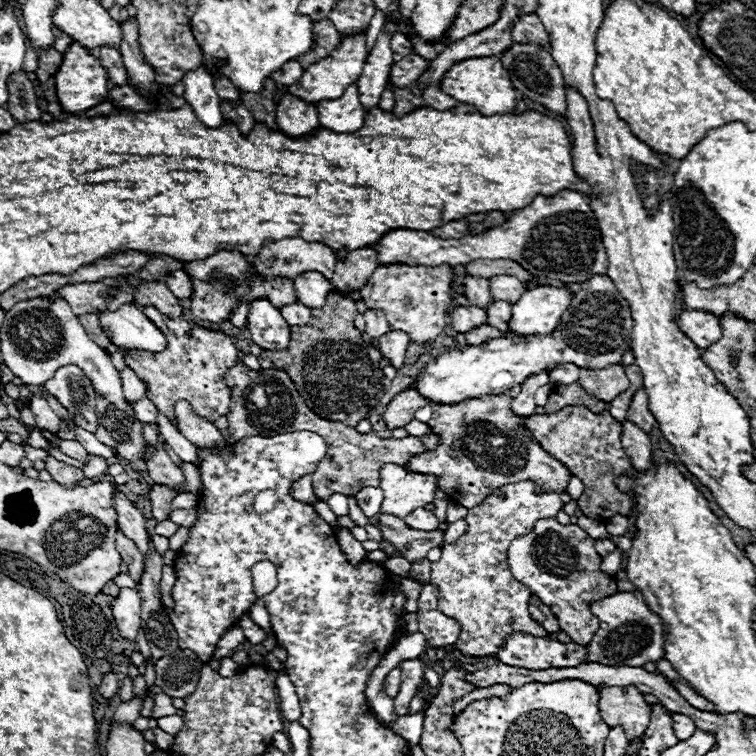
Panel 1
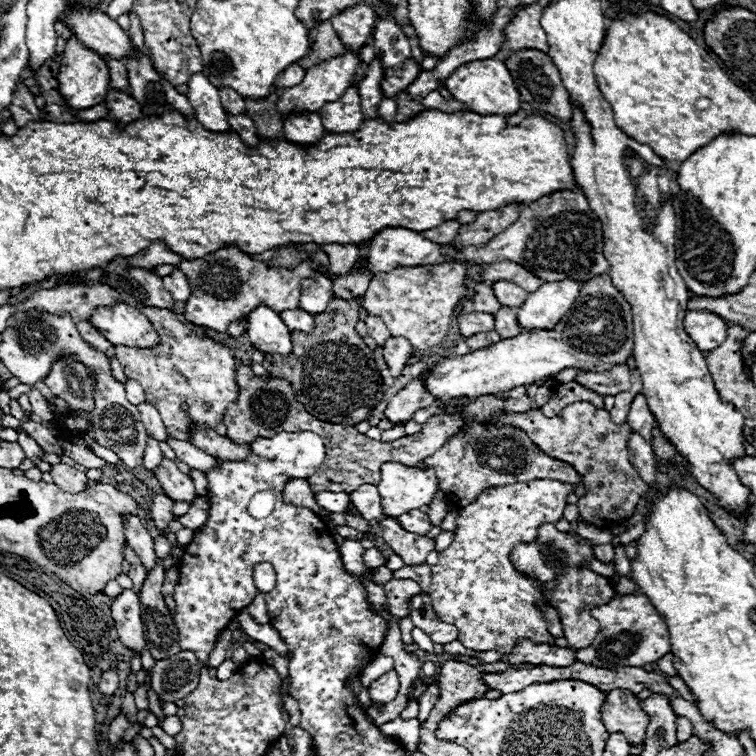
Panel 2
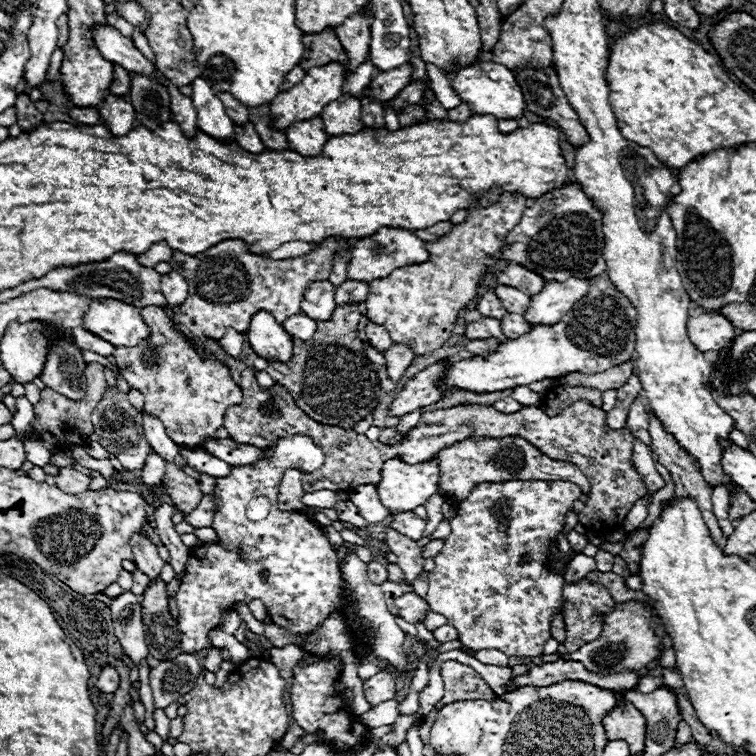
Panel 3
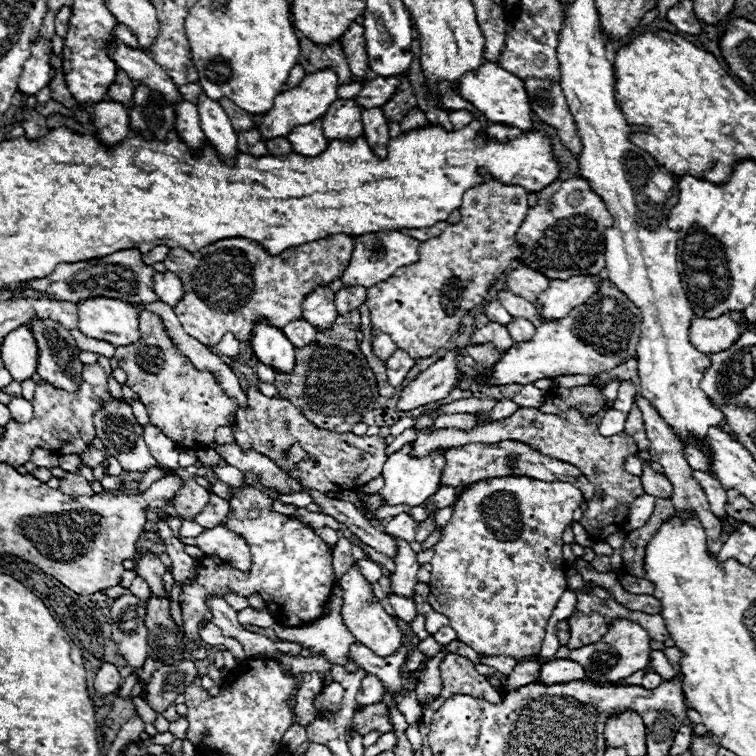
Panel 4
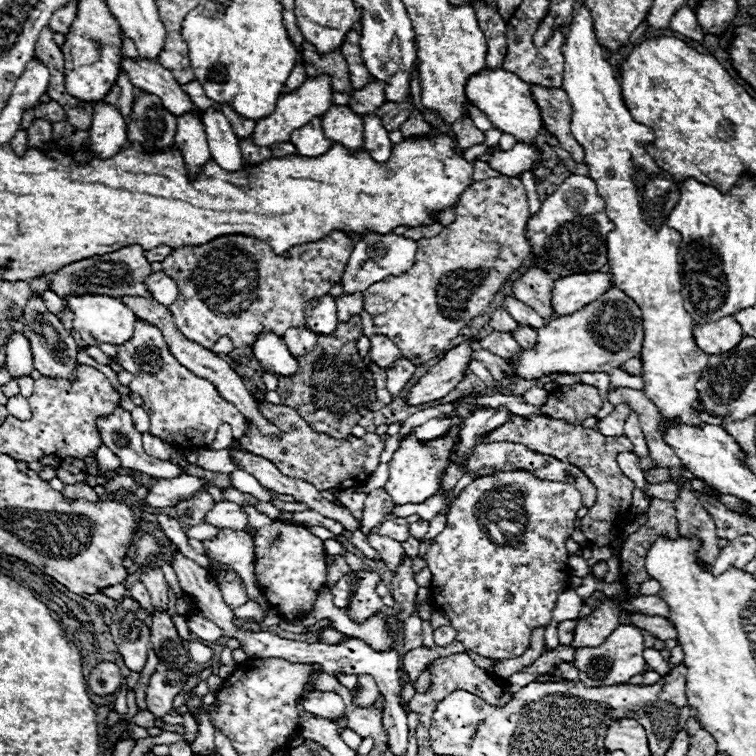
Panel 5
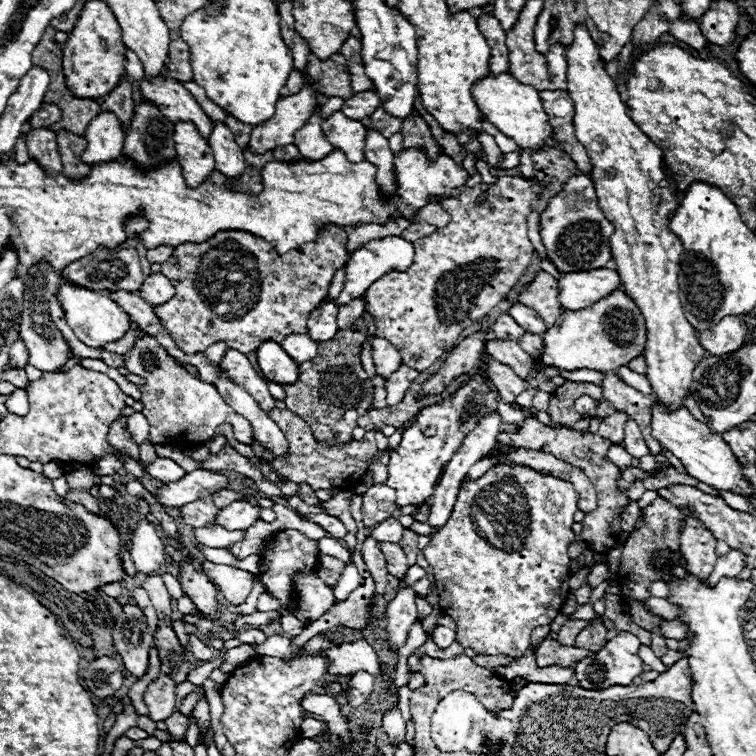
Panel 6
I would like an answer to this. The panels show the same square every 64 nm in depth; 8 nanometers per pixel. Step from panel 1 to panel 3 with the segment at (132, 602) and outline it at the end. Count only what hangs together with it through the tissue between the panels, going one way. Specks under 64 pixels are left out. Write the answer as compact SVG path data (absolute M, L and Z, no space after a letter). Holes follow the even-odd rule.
M128 590L112 600L110 610L112 610L112 620L114 620L114 634L120 640L120 646L132 658L134 664L140 664L142 658L148 656L148 648L144 640L140 596Z

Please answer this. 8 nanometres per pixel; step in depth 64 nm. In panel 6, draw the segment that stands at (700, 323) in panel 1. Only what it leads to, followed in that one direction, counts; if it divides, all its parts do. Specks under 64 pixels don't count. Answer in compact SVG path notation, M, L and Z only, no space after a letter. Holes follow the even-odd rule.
M726 316L716 328L706 328L698 334L702 348L708 354L722 356L738 350L746 342L746 326L736 316Z

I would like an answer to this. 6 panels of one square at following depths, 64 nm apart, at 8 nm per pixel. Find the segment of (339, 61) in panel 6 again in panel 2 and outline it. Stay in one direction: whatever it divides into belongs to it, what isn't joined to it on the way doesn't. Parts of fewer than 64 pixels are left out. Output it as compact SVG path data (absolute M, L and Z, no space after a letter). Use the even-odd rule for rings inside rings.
M330 22L320 24L318 28L310 30L310 50L304 58L298 60L298 64L306 70L310 66L316 66L324 60L330 60L338 54L344 54L344 44L340 42L336 30Z

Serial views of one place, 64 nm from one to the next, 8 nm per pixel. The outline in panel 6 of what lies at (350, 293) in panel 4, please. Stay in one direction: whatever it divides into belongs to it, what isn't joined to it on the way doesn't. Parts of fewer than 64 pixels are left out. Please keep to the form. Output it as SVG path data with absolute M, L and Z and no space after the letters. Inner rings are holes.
M354 298L352 304L344 304L344 308L338 308L338 326L346 330L362 314L364 314L364 302L362 298Z

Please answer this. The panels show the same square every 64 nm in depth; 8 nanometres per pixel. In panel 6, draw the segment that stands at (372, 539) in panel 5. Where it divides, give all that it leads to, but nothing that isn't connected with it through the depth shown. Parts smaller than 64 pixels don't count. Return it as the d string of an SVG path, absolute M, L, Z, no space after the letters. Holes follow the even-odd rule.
M376 542L378 548L384 552L386 558L386 570L396 576L402 578L408 572L408 562L406 562L406 554L400 548L400 544L396 542Z

